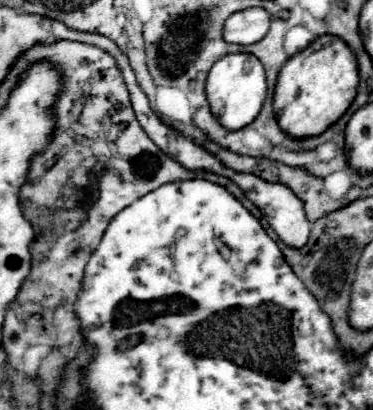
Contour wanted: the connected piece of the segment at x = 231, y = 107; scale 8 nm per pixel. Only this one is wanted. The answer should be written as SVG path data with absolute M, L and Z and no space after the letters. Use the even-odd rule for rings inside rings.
M227 54L221 60L217 60L209 70L205 94L207 94L211 114L219 120L219 124L229 132L241 130L257 118L263 106L263 100L267 94L265 70L261 62L251 54Z

